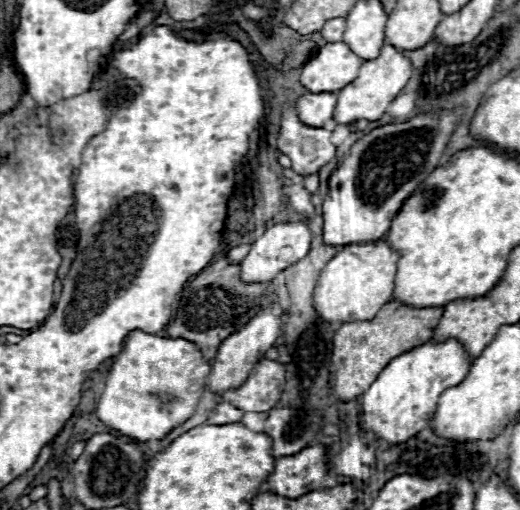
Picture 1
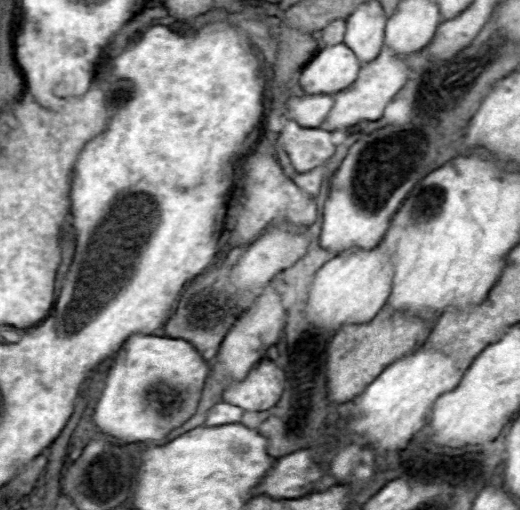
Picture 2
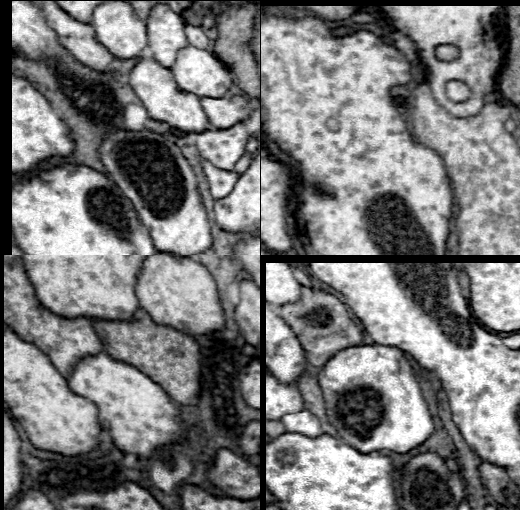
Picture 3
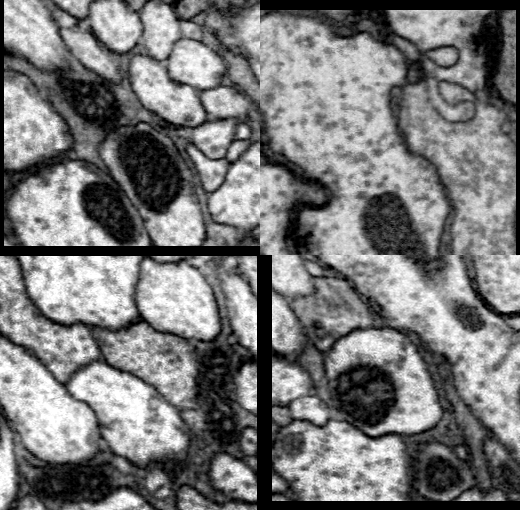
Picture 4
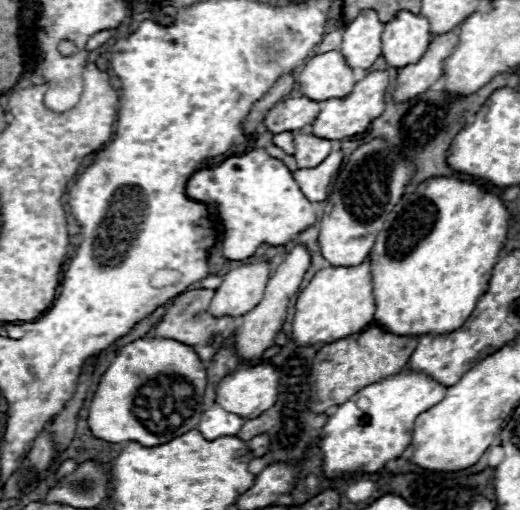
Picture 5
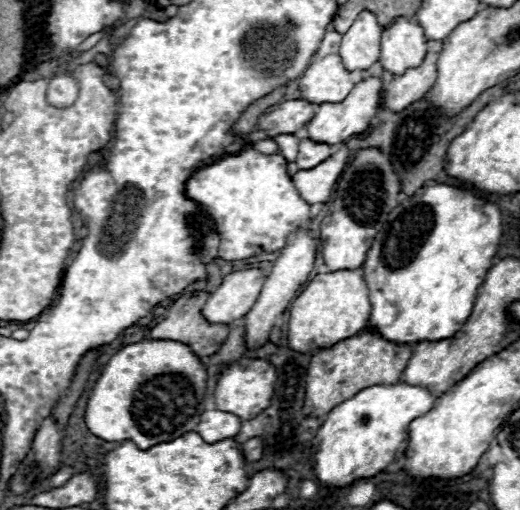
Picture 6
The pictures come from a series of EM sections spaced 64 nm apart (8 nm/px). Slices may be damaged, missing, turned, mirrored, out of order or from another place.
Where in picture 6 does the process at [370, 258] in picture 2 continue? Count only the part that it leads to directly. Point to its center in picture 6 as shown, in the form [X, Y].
[335, 307]

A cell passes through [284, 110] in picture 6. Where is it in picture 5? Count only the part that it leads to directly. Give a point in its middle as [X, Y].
[289, 116]

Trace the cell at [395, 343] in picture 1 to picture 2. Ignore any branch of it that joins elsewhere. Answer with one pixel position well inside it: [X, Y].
[357, 354]

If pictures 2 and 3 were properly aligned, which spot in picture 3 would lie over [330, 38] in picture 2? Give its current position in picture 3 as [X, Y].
[200, 38]

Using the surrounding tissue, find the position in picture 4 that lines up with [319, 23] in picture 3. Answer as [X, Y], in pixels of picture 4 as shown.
[314, 27]

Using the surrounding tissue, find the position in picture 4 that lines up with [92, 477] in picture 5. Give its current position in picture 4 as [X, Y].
[439, 468]

